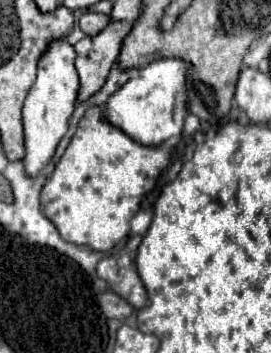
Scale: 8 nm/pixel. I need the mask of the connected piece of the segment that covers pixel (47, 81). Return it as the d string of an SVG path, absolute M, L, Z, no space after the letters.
M54 39L46 47L46 51L40 55L38 77L28 91L28 97L24 101L24 113L22 113L24 135L26 135L26 157L22 161L26 165L26 173L30 177L36 177L42 171L42 167L54 155L58 141L68 131L68 121L74 113L78 89L80 89L74 59L76 59L76 51L66 39Z

